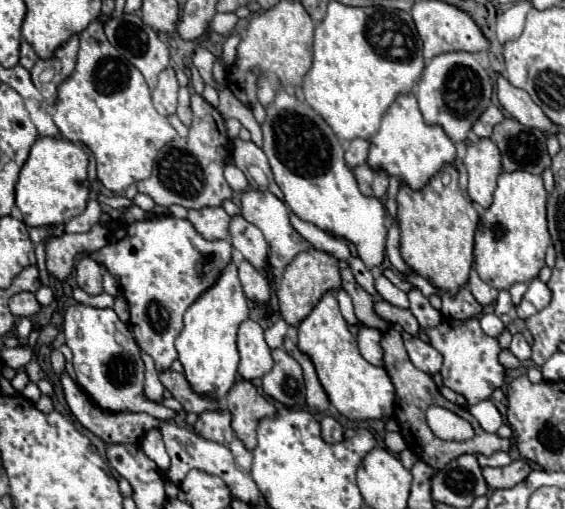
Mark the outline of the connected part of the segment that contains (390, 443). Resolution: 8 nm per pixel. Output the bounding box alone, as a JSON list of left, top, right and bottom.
[385,432,407,454]

